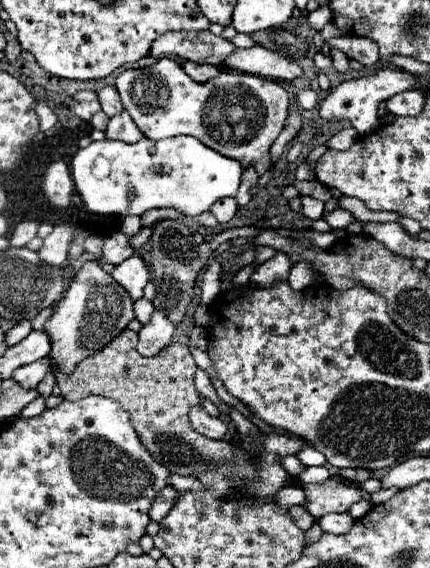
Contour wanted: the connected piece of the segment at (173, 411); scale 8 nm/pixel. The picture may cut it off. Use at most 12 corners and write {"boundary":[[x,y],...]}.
{"boundary":[[126,329],[66,375],[62,397],[118,399],[154,459],[196,475],[234,459],[190,427],[184,343],[144,357]]}

